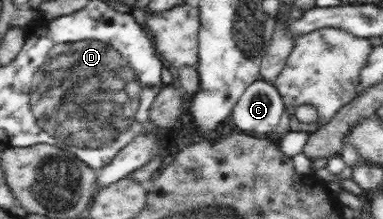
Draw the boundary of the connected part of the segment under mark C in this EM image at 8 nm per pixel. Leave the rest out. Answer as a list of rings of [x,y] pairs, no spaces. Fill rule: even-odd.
[[[265,80],[256,81],[244,91],[244,94],[240,97],[238,103],[236,103],[231,114],[237,131],[251,135],[264,133],[271,137],[274,129],[279,124],[280,117],[284,115],[284,100],[274,83],[270,84]]]

